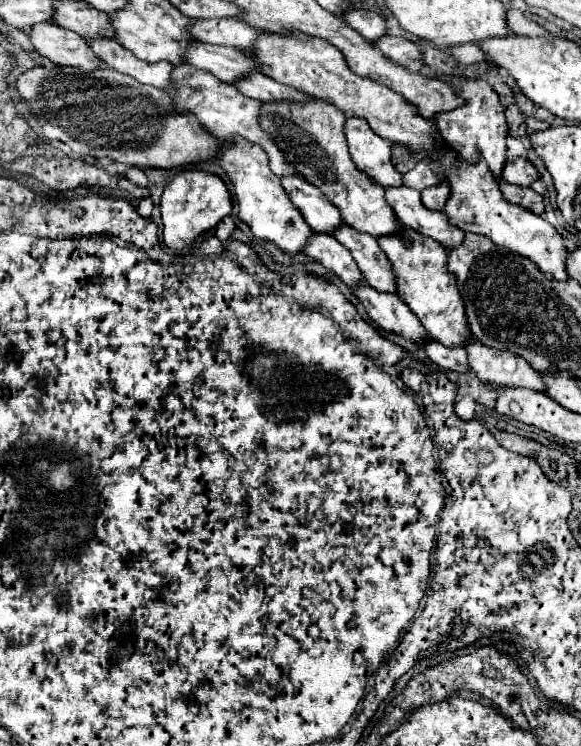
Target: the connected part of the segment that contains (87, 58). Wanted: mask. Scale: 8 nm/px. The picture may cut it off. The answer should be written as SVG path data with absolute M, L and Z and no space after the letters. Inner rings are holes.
M39 23L29 33L35 49L57 65L77 67L83 73L95 71L101 63L89 43L73 31L53 23Z

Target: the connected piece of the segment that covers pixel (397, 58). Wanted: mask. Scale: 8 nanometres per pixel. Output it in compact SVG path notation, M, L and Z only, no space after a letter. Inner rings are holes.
M385 35L379 41L375 41L375 45L383 53L387 53L389 59L393 59L395 63L399 63L399 65L403 65L411 71L419 71L421 67L425 67L425 61L423 61L423 55L421 55L419 47L409 39Z

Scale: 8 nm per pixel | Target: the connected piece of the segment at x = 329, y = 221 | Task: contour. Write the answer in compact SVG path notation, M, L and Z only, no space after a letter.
M293 175L283 177L281 183L287 189L295 207L305 217L305 221L317 233L335 235L335 229L339 229L343 225L343 217L339 213L339 209L335 209L335 205L331 205L327 201L327 197L323 197L323 193L315 185L307 183L305 179L293 177Z

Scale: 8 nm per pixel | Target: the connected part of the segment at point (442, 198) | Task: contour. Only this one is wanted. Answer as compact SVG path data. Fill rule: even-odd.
M437 185L437 187L429 187L421 193L423 205L427 209L433 211L443 211L443 205L447 203L447 193L451 193L451 189L447 189L447 185Z

